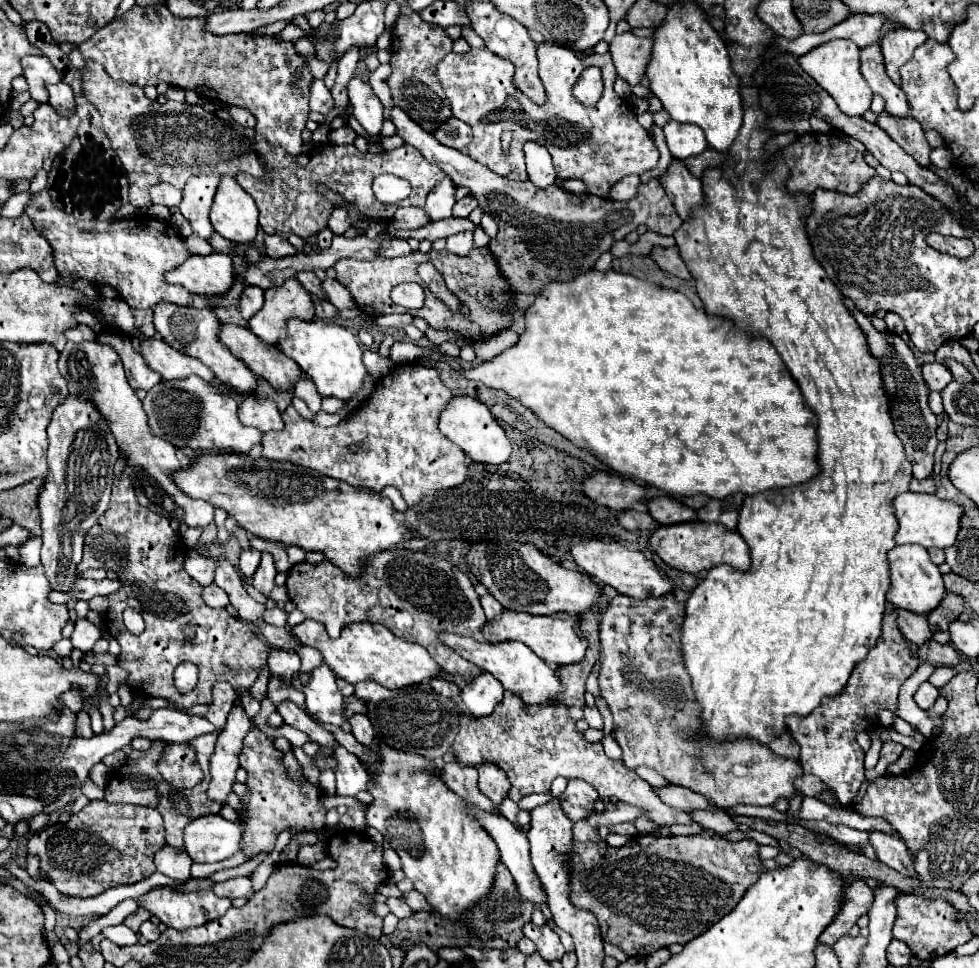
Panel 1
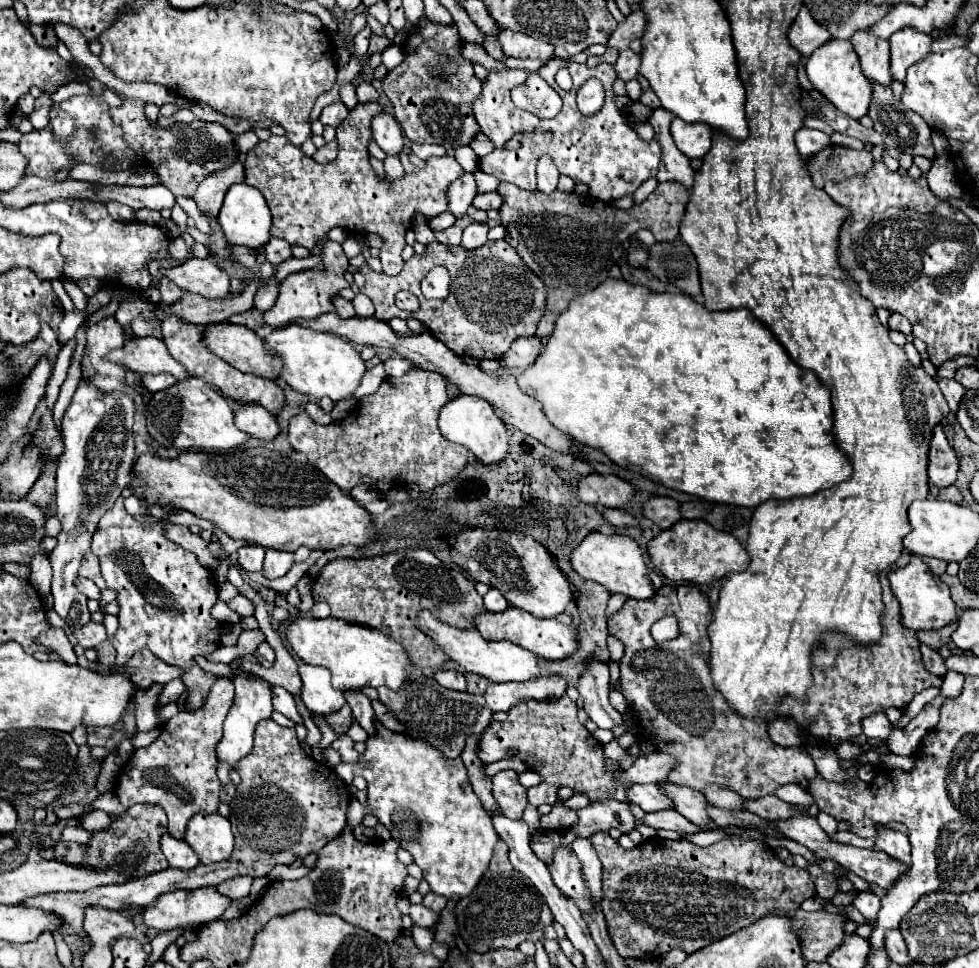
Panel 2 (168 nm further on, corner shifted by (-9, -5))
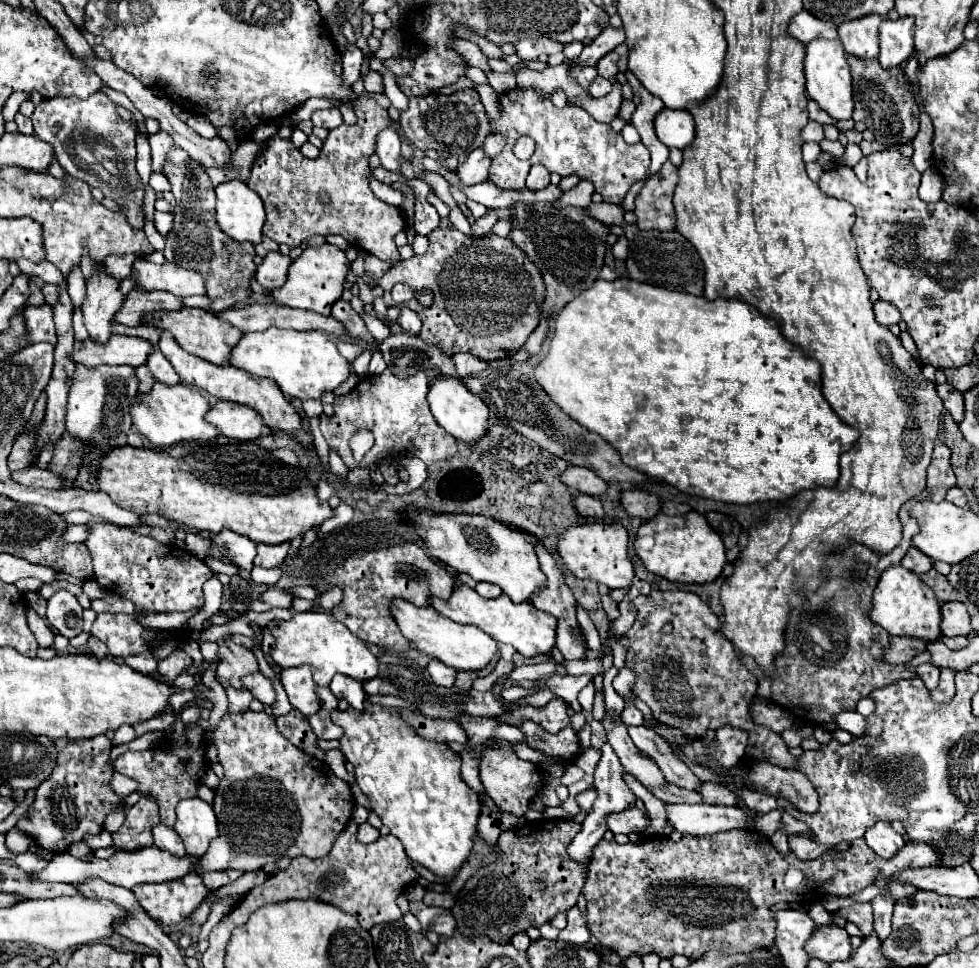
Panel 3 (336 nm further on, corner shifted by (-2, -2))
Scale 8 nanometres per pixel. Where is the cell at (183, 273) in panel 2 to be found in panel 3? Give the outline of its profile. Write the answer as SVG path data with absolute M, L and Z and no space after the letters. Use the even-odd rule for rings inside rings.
M135 260L133 268L137 270L137 284L145 290L167 290L177 296L205 294L205 278L201 272L181 268L177 264L153 264L147 260Z

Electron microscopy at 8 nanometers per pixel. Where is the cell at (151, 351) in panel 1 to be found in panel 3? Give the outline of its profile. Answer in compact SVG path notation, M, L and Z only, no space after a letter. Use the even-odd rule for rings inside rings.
M113 334L113 338L107 344L99 344L93 340L75 344L73 360L89 368L101 366L101 364L127 364L127 366L139 368L147 362L153 348L155 346L149 340Z

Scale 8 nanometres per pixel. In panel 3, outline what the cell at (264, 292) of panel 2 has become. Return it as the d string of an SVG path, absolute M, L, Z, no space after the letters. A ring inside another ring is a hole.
M269 252L261 266L257 266L257 272L255 272L255 278L257 282L267 288L267 290L275 290L279 286L285 284L287 280L287 268L291 264L291 258L281 254L281 252Z

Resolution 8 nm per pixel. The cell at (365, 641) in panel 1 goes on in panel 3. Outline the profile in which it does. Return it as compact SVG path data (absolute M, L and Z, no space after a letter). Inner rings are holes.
M311 610L311 612L297 612L291 620L273 620L269 628L277 640L273 650L273 660L281 668L309 664L313 670L313 678L319 686L329 686L335 674L345 674L353 680L367 682L377 678L379 674L379 656L369 650L369 644L357 638L349 628L337 622L329 612Z

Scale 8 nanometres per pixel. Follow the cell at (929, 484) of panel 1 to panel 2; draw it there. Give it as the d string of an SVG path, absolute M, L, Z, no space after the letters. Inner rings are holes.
M952 485L952 487L944 487L944 489L940 489L938 499L940 499L940 501L950 501L950 503L960 505L960 503L962 503L962 493L958 491L958 487Z

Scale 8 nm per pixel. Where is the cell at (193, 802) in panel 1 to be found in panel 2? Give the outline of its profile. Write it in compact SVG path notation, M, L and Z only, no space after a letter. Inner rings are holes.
M218 679L210 695L198 711L180 711L176 717L164 723L160 737L144 749L136 749L124 763L116 783L116 795L124 807L136 803L160 805L168 815L168 833L176 839L184 839L188 819L196 813L216 813L220 781L216 777L216 745L222 737L224 717L234 701L234 685L230 679ZM186 717L198 717L186 725Z

